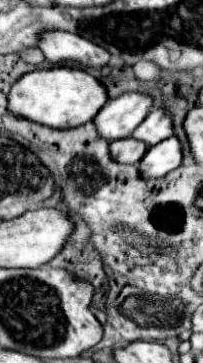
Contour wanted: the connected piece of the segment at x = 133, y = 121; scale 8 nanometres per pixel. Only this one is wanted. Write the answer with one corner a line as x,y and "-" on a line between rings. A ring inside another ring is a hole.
124,93
110,99
94,117
96,131
102,139
114,141
130,137
152,109
152,99
142,93

